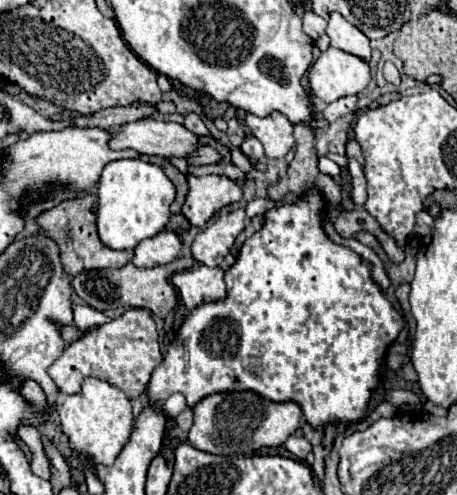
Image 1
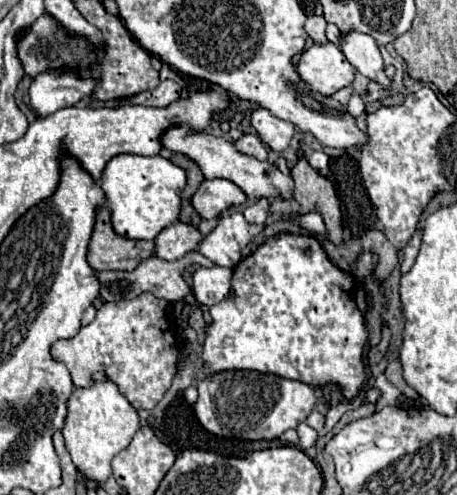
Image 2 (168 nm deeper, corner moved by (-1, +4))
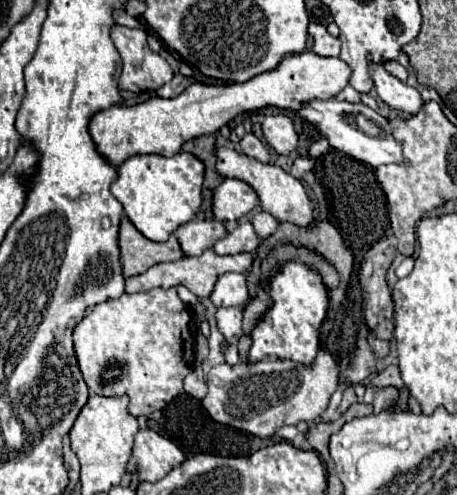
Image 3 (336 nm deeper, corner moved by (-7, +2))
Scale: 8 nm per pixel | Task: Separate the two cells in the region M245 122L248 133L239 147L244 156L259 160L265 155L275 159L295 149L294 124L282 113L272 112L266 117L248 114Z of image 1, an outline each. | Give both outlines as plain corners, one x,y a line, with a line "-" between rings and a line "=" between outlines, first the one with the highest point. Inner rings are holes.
272,112
266,117
248,114
245,122
246,131
262,143
266,157
281,158
295,149
294,124
282,113
=
247,133
247,136
244,137
243,141
244,142
240,145
239,150
241,150
244,156
248,156
254,160
259,160
264,157
264,147
254,135

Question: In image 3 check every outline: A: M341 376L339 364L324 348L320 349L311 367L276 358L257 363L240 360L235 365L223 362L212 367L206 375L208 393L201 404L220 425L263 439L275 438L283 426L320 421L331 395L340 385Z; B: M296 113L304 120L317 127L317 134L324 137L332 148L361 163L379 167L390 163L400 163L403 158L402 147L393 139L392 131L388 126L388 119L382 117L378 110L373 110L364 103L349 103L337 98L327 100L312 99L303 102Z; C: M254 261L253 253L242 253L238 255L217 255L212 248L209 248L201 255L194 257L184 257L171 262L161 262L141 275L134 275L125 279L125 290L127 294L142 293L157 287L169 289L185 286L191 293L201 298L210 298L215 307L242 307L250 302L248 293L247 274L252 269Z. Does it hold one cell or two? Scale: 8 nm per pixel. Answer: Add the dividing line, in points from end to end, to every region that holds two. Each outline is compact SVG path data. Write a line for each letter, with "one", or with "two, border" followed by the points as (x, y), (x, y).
A: one
B: one
C: two, border (246, 275), (243, 272), (236, 271), (223, 272), (215, 280), (210, 297)

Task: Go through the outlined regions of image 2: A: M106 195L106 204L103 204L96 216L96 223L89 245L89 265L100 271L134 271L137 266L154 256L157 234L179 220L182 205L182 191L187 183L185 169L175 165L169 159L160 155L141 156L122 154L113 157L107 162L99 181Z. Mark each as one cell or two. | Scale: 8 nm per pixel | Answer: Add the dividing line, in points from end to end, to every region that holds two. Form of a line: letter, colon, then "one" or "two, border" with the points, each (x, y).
A: two, border (105, 205), (109, 208), (109, 219), (112, 228), (119, 235), (130, 239), (153, 240)

